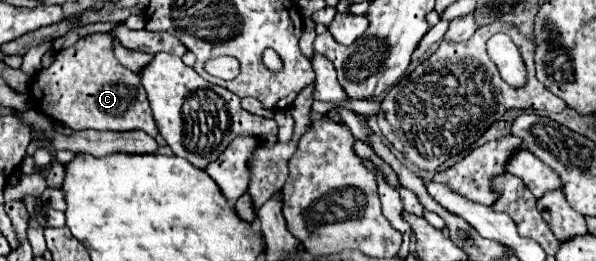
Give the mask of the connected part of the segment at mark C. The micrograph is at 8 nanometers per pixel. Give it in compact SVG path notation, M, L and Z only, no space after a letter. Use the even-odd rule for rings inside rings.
M104 33L86 35L78 39L72 47L58 51L52 65L34 75L28 97L34 109L54 121L68 125L74 131L140 129L152 137L158 135L140 77L130 69L124 69L124 65L116 61L112 51L112 39L104 37Z

